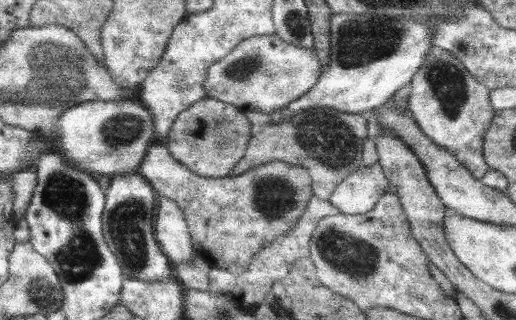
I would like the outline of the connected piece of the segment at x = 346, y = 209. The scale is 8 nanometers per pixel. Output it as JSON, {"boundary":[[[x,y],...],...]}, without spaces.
{"boundary":[[[379,162],[374,165],[361,165],[354,173],[343,179],[330,195],[330,203],[339,209],[340,214],[356,215],[358,213],[368,213],[379,200],[381,195],[392,192],[392,185],[384,175]]]}

